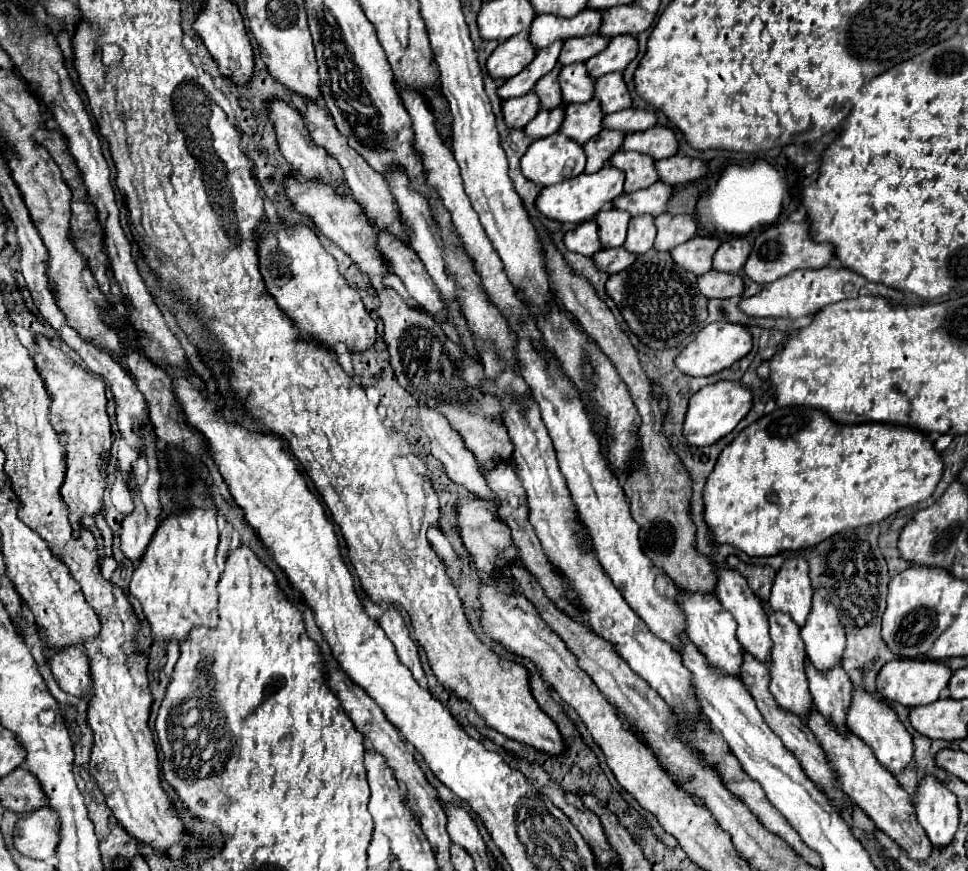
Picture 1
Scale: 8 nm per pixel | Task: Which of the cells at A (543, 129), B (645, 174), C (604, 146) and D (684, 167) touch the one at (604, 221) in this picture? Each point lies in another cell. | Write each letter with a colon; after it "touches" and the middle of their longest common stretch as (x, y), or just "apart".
A: apart
B: apart
C: apart
D: apart

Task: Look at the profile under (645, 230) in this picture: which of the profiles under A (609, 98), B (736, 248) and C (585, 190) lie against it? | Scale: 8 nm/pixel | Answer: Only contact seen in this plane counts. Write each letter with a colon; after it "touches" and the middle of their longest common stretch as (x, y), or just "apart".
A: apart
B: apart
C: apart

